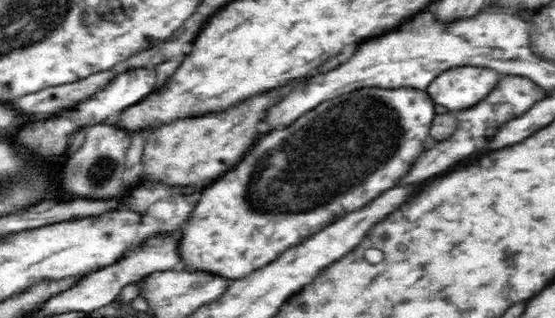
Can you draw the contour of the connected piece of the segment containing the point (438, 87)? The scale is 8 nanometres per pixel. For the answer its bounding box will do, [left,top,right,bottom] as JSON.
[426,67,500,111]

